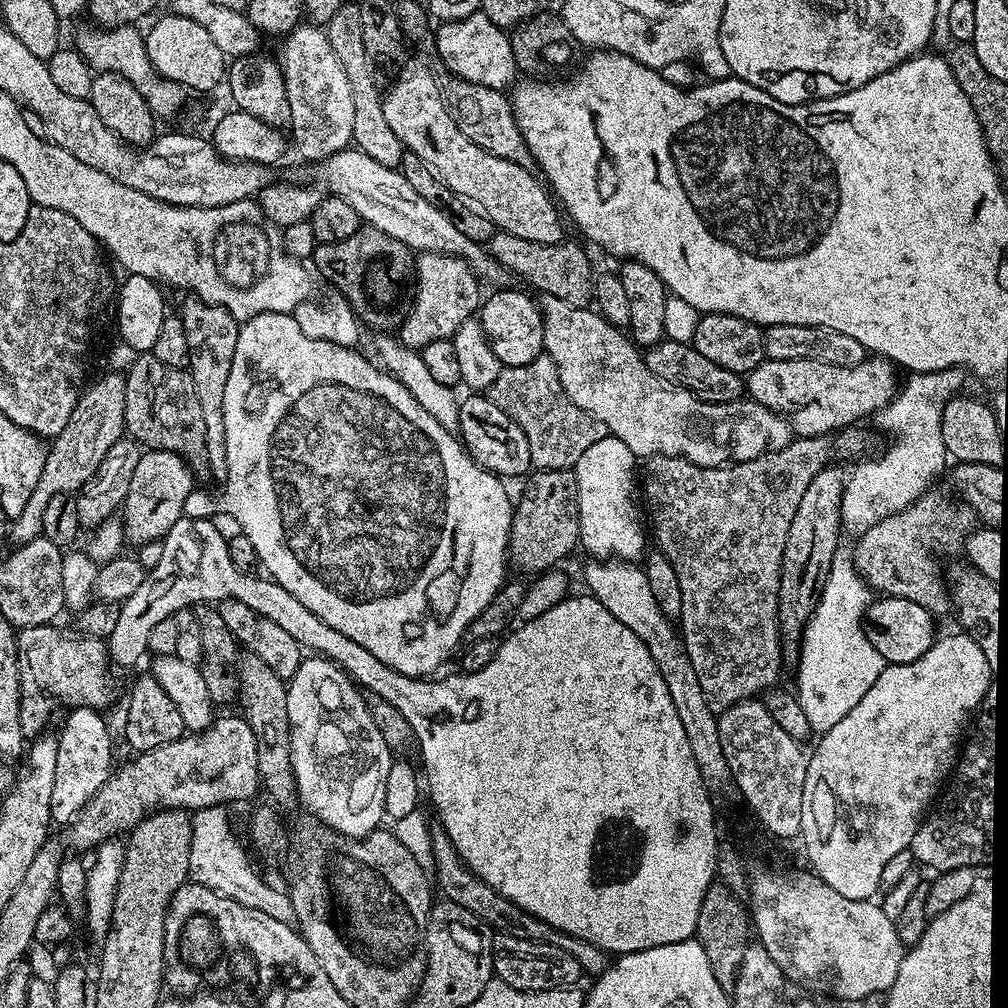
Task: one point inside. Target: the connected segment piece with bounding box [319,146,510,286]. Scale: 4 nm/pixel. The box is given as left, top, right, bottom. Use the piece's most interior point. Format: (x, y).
(384, 200)

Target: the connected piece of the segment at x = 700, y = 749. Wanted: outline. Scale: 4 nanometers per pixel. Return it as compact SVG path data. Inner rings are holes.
M596 558L584 568L584 580L588 583L587 591L595 596L606 610L624 626L634 630L640 641L650 650L666 688L670 690L670 700L674 702L674 710L678 710L678 722L686 730L688 751L696 759L700 768L700 777L709 789L724 788L733 779L728 768L726 754L722 752L722 742L718 734L718 716L713 712L710 702L706 702L706 694L702 694L702 685L698 682L698 674L694 674L694 666L684 649L684 642L677 625L658 607L658 601L650 590L650 582L646 582L646 574L639 563L615 558Z

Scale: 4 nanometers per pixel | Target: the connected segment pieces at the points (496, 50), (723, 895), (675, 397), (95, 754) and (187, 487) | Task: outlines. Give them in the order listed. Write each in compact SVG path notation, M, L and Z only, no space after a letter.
M483 10L461 20L443 21L439 27L434 32L436 52L441 62L453 72L453 77L499 90L507 89L507 84L511 85L517 79L518 69L509 33L490 22Z
M713 882L706 890L706 898L702 898L702 910L698 918L698 926L696 927L695 939L706 950L706 956L710 958L710 966L714 969L714 976L718 978L718 982L726 990L732 990L735 986L736 978L742 966L743 959L749 955L750 940L754 932L754 925L750 919L749 909L746 907L739 895L726 887L722 882Z
M545 295L539 297L538 303L540 313L544 315L544 352L554 362L554 366L558 366L558 378L562 382L562 390L566 390L566 394L570 398L570 402L574 402L574 406L578 406L582 410L586 410L586 414L598 418L605 424L611 435L618 437L622 442L626 442L626 446L630 446L630 450L637 458L680 456L683 460L689 460L703 468L722 468L731 463L741 464L747 460L753 460L764 452L777 452L778 450L782 450L794 438L793 430L788 425L788 421L778 415L774 410L762 406L756 400L741 398L734 402L715 404L714 402L706 402L702 398L698 398L693 392L686 390L682 386L674 386L670 382L662 382L662 378L658 378L658 374L650 374L641 349L637 348L621 329L613 326L604 316L600 315L599 312L593 310L591 307L579 308L578 306L570 306L570 302L562 302L562 298Z
M73 708L58 729L58 766L54 766L54 791L50 794L50 814L57 825L67 826L98 794L114 771L112 732L95 708Z
M166 450L141 451L138 466L130 478L130 490L122 505L124 539L131 544L152 544L163 541L164 535L184 515L187 495L194 489L194 473L176 453Z

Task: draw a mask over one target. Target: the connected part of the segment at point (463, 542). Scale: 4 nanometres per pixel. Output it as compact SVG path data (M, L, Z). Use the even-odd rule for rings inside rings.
M263 312L254 318L243 321L234 351L234 362L231 363L230 378L227 379L226 396L223 399L222 411L225 415L226 426L226 468L228 470L228 477L222 484L224 500L228 503L229 514L240 523L238 525L239 531L244 532L246 538L250 538L256 551L257 561L262 565L262 568L264 564L263 571L276 583L281 584L288 591L289 596L298 598L298 602L302 602L302 606L306 606L306 610L318 614L318 618L322 618L322 622L326 622L326 626L334 626L334 630L342 630L342 634L346 634L346 638L354 638L354 642L358 642L358 646L366 646L366 650L369 651L376 664L396 674L400 672L407 676L428 678L439 673L441 671L439 668L451 658L452 651L456 647L458 647L457 649L461 647L460 639L462 641L465 639L472 620L478 618L478 614L482 614L482 610L486 610L486 606L490 606L490 602L506 583L504 575L510 572L508 536L512 532L514 500L513 497L510 498L511 495L507 487L500 492L488 492L490 480L484 480L484 475L488 471L480 467L477 472L468 472L468 464L460 464L460 456L466 451L463 443L458 442L457 437L449 429L443 428L438 422L438 418L434 418L434 414L422 410L422 406L418 406L418 402L412 397L410 390L406 390L406 386L402 386L402 382L394 379L387 370L381 370L375 363L373 364L356 348L343 348L334 342L308 338L302 332L302 326L298 326L295 315L286 312Z

